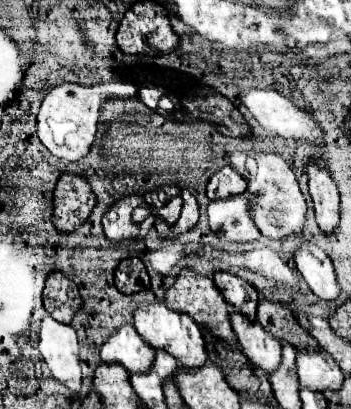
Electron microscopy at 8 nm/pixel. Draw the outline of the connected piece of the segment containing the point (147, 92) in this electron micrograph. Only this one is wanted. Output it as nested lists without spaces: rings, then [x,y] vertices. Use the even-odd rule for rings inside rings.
[[[143,86],[139,88],[139,98],[151,108],[151,110],[157,110],[157,112],[163,112],[161,106],[159,106],[159,100],[167,96],[165,92],[161,92],[161,88],[153,88],[153,86]]]

